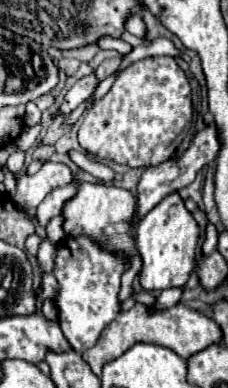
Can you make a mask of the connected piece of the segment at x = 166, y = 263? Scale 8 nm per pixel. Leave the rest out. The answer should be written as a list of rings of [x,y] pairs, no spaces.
[[[172,193],[166,199],[162,199],[144,219],[140,219],[136,231],[136,249],[142,257],[140,271],[142,287],[146,291],[184,287],[196,261],[200,233],[202,233],[200,225],[192,217],[192,213],[184,207],[184,199],[178,193]]]

